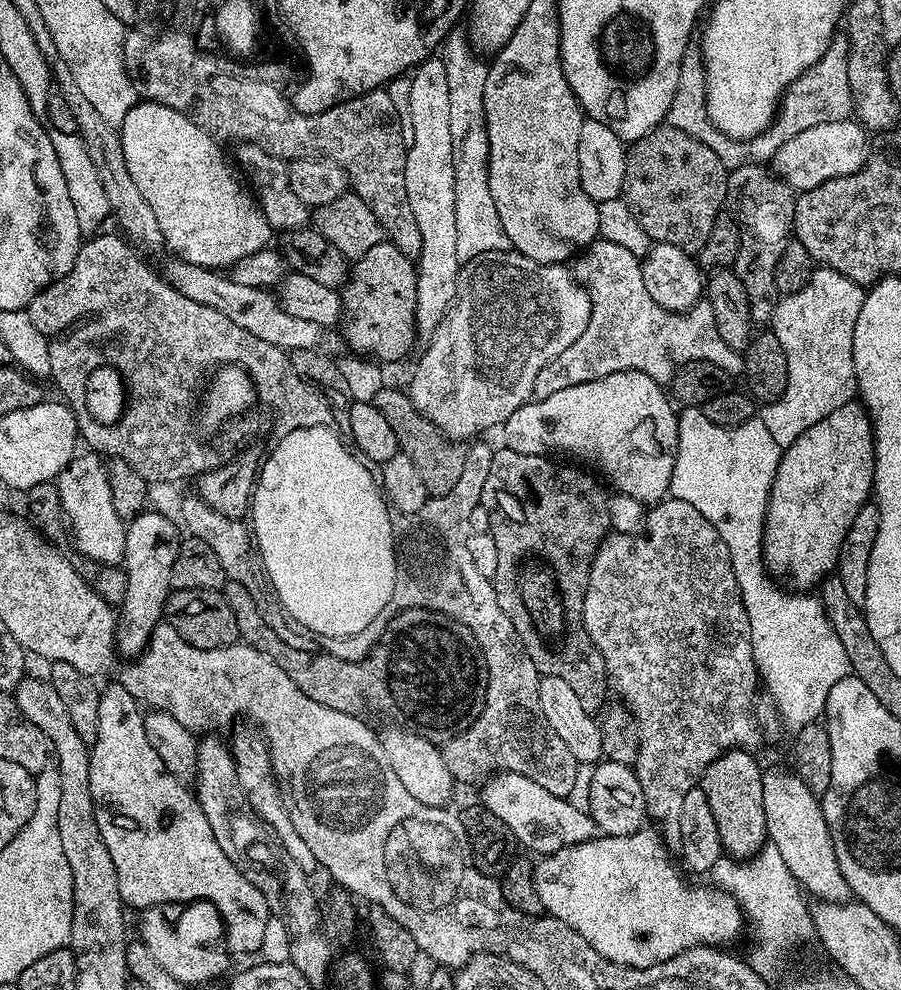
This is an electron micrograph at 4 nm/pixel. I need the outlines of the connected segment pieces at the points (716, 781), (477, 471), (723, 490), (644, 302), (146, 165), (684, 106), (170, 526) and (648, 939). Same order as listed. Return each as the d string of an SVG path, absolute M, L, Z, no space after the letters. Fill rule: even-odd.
M748 750L723 752L706 766L699 783L706 794L706 802L710 802L710 811L714 813L724 852L737 858L755 855L769 839L762 804L762 764L752 756L755 755Z
M476 444L466 451L466 466L462 466L462 478L458 478L458 486L445 496L429 498L414 514L397 515L392 521L395 532L395 552L397 578L394 582L393 596L389 600L387 611L395 614L408 608L425 608L441 612L444 616L462 622L474 634L478 646L484 655L488 667L488 689L486 702L482 706L482 714L461 736L455 736L443 745L444 761L450 770L453 781L460 784L476 784L488 779L497 770L513 772L530 778L530 782L538 782L542 790L550 790L550 794L567 797L574 786L574 774L577 770L574 754L566 747L566 742L550 730L546 718L542 714L542 706L538 706L538 686L540 672L530 662L530 654L522 646L510 618L502 606L498 606L496 591L492 588L489 577L483 576L470 559L470 549L466 546L466 534L470 530L470 514L481 507L482 486L486 486L486 474L490 474L493 445Z
M681 407L676 421L678 450L670 489L671 499L690 502L690 506L694 506L694 510L698 510L698 514L702 514L702 518L706 518L706 522L710 522L710 526L718 530L722 542L726 542L742 606L746 610L746 618L750 618L752 657L756 663L756 671L762 677L763 687L764 684L768 687L768 700L774 705L779 723L783 726L785 724L789 733L794 734L802 730L802 726L815 724L823 717L826 698L831 688L842 682L842 678L849 676L852 667L846 658L842 642L838 642L834 626L830 626L830 618L826 618L826 610L819 595L797 594L792 590L783 592L779 588L781 585L769 575L764 566L764 523L782 449L778 442L774 442L770 430L766 430L766 426L758 418L742 422L742 426L727 428L710 422L703 407Z
M603 238L593 240L583 254L575 257L574 275L590 298L590 322L586 330L582 330L578 342L566 346L558 358L546 362L546 366L538 370L532 391L535 399L545 400L558 390L566 390L566 386L594 382L619 372L645 372L664 386L671 381L679 365L699 360L722 366L733 378L743 373L743 355L726 346L722 334L718 334L718 326L714 326L712 303L701 298L688 312L666 311L646 294L641 263L641 257Z
M137 102L137 103L136 103L136 104L135 104L135 105L134 105L134 106L133 106L133 108L132 108L132 109L131 109L131 110L130 110L130 114L126 114L126 118L125 118L125 119L124 119L124 121L123 121L123 122L122 122L122 123L120 123L120 124L119 124L119 125L118 125L118 131L119 131L119 135L120 135L120 140L121 140L121 144L122 144L122 151L123 151L123 153L124 153L124 155L125 155L125 158L126 158L126 167L127 167L127 169L128 169L128 170L129 170L129 172L130 172L130 176L131 176L131 178L134 178L134 184L135 184L135 186L138 186L138 188L139 188L139 189L140 189L140 190L142 190L142 195L143 195L143 197L144 197L144 199L145 199L145 200L146 200L146 202L150 202L150 207L151 207L151 209L153 209L153 210L154 210L154 213L155 213L155 217L156 217L156 218L158 218L158 226L159 226L159 227L160 227L160 228L161 228L161 234L162 234L162 235L163 235L163 236L164 236L164 244L165 244L165 245L167 245L167 247L169 247L169 246L170 246L170 247L172 247L172 248L173 248L173 250L174 250L174 251L176 251L176 252L173 252L173 253L175 253L175 255L176 255L176 256L177 256L177 257L179 257L179 259L182 259L182 260L185 260L185 261L186 261L186 262L190 262L190 263L191 263L191 264L197 264L197 265L198 265L198 266L200 266L200 267L202 267L202 268L211 268L211 269L213 269L213 270L228 270L228 269L231 269L231 267L232 267L232 265L233 265L233 264L237 264L237 263L238 263L238 262L239 262L239 261L240 261L240 260L241 260L241 259L242 259L242 258L246 258L246 257L247 257L247 256L249 256L249 255L250 255L250 254L254 254L254 253L255 253L255 252L257 252L257 251L258 251L258 250L262 250L262 249L263 249L263 248L266 248L266 247L269 247L269 244L270 244L270 241L271 241L271 240L268 240L268 239L270 239L270 238L271 238L271 236L274 236L274 230L273 230L273 229L272 229L272 227L271 227L271 226L270 226L270 225L268 225L268 223L267 223L267 222L266 222L266 214L262 214L262 210L261 210L261 209L260 209L260 206L259 206L259 204L257 204L257 203L256 203L256 197L255 197L255 195L253 195L253 193L252 193L252 192L251 192L251 191L249 191L249 189L248 189L248 188L247 188L247 187L245 187L245 185L244 185L244 184L243 184L243 183L242 183L242 180L241 180L241 177L240 177L240 176L239 176L239 175L237 175L237 173L236 173L236 172L235 172L235 171L234 171L234 168L233 168L233 165L232 165L232 164L231 164L231 163L230 163L230 160L229 160L229 164L230 164L230 165L228 165L228 160L227 160L227 158L226 158L226 157L224 157L224 152L223 152L223 150L222 150L222 149L220 149L220 148L223 148L223 147L221 147L221 145L220 145L220 144L219 144L219 143L218 143L218 141L217 141L217 139L216 139L216 138L215 138L215 137L213 137L213 136L211 136L211 134L210 134L210 133L207 133L207 132L206 132L206 130L202 130L202 129L200 129L200 128L199 128L199 127L198 127L198 126L196 126L196 125L195 125L195 124L194 124L194 122L193 122L193 121L192 121L192 120L191 120L191 119L190 119L190 117L189 117L189 116L188 116L188 115L187 115L187 114L186 114L186 113L182 113L182 112L179 112L179 111L178 111L178 110L176 110L176 109L171 109L171 108L170 108L170 106L164 106L164 105L160 105L160 104L155 104L155 103L149 103L149 102Z
M837 34L833 36L832 43L824 51L822 58L818 58L818 62L814 62L814 66L806 69L785 90L784 95L780 97L780 106L776 118L766 132L762 132L749 140L735 140L717 130L714 122L710 122L706 106L700 108L700 76L696 76L696 52L688 52L688 60L682 60L682 70L678 74L678 90L674 90L674 102L670 102L666 124L667 127L682 130L682 134L690 134L690 138L698 138L698 142L710 146L710 150L714 150L714 154L718 154L718 158L723 162L725 168L731 170L741 168L747 164L767 165L771 161L772 155L784 143L790 141L790 138L794 138L796 134L809 129L810 126L817 126L818 123L847 120L853 115L853 112L854 105L850 94L850 86L848 85L848 37L844 34Z
M145 510L139 516L127 521L126 550L122 565L126 574L126 598L119 605L116 622L116 651L121 657L135 658L148 646L152 631L161 623L164 614L164 601L173 591L170 570L174 558L178 558L181 533L176 533L176 524L160 512Z
M652 826L639 828L637 832L629 836L605 836L600 834L597 835L595 840L587 840L581 844L571 844L569 848L552 852L549 856L545 856L539 861L541 864L537 863L535 865L536 885L538 886L538 894L540 895L544 912L549 916L558 918L562 922L566 922L566 926L570 926L570 930L582 934L582 938L586 938L586 942L590 942L590 946L594 946L594 950L598 950L598 954L602 954L602 958L606 958L615 964L625 964L627 968L649 968L655 964L666 962L678 954L682 954L682 950L687 948L728 946L728 943L739 934L740 927L745 927L746 924L746 917L740 911L740 903L722 888L715 886L688 888L687 882L680 877L680 872L676 869L676 864L672 861L671 855L673 856L673 853L668 845L665 844L663 836Z

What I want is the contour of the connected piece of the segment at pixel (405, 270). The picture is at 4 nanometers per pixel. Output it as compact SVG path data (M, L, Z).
M382 242L360 260L351 265L348 278L340 292L342 305L342 329L344 340L352 348L357 348L359 355L376 362L400 360L412 347L417 347L416 338L416 303L418 286L416 285L416 266L413 257L402 254L398 246L391 242Z

